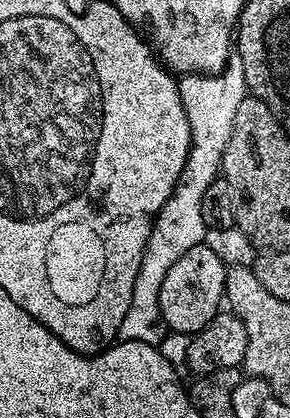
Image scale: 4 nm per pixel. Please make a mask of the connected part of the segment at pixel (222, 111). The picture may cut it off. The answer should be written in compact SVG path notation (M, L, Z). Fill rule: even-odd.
M232 56L219 74L185 74L178 83L181 104L189 120L191 147L179 182L169 200L160 208L145 244L141 268L137 268L137 276L133 280L133 300L129 300L129 312L125 312L125 320L121 320L119 329L119 338L124 342L159 346L162 338L168 337L169 331L161 316L161 283L165 281L169 268L173 268L173 264L177 264L189 248L204 245L206 238L203 237L208 237L209 231L201 216L201 199L205 197L205 188L220 177L225 148L237 120L237 108L241 100L249 96L245 72L238 56Z

